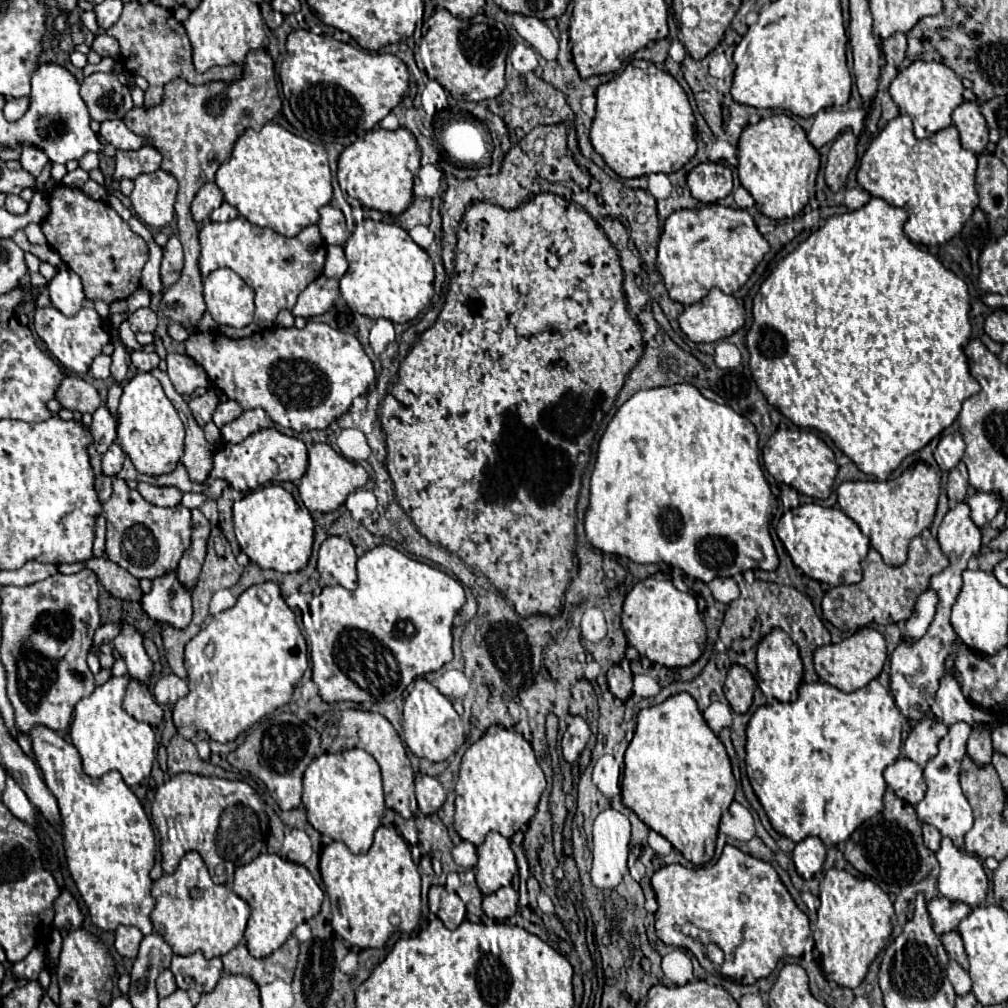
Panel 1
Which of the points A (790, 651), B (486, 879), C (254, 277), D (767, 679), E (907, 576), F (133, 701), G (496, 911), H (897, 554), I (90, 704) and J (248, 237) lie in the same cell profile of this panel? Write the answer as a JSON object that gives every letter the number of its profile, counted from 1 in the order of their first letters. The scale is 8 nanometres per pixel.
{"A":1,"B":2,"C":3,"D":1,"E":4,"F":5,"G":6,"H":7,"I":8,"J":3}

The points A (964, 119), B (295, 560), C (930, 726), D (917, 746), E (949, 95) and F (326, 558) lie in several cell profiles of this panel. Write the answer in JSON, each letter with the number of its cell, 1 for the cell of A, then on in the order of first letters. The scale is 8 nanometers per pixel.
{"A":1,"B":2,"C":3,"D":3,"E":4,"F":5}

